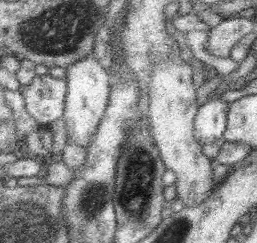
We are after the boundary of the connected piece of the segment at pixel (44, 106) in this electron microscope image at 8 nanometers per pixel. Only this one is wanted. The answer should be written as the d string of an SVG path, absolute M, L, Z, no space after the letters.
M36 75L34 82L19 88L26 97L26 108L39 125L50 125L65 117L68 96L66 77Z

